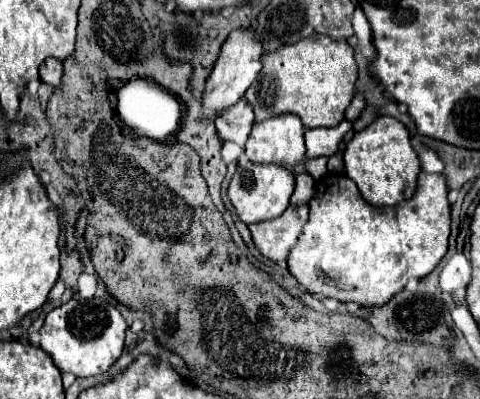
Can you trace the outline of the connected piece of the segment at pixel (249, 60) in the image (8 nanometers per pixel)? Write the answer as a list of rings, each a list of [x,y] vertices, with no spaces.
[[[237,29],[227,37],[219,53],[219,59],[215,61],[213,71],[207,77],[205,91],[203,91],[203,115],[207,119],[219,117],[225,109],[233,107],[245,95],[245,91],[251,87],[251,83],[257,79],[261,71],[261,55],[263,49],[259,41],[255,41],[253,29]]]

